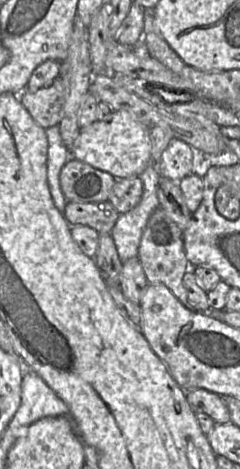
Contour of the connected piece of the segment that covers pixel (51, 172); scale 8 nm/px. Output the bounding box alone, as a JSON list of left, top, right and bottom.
[46,126,71,214]

